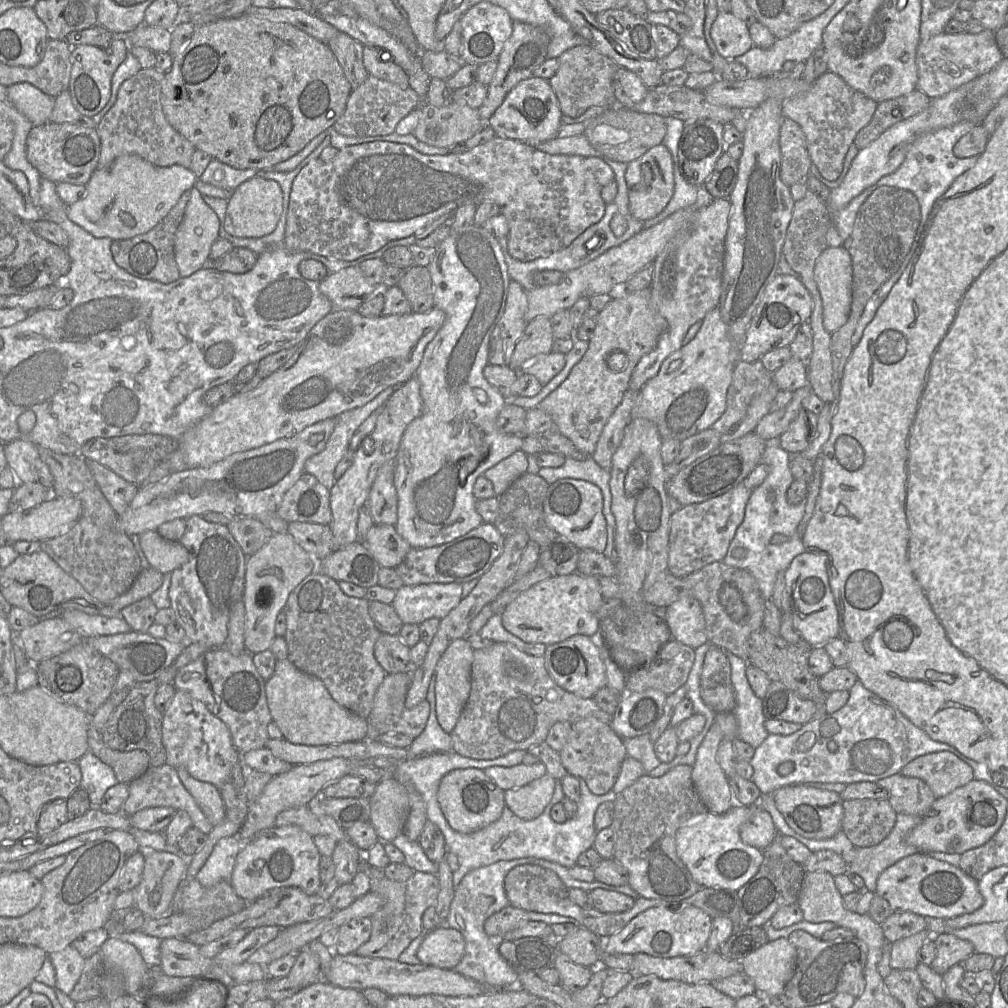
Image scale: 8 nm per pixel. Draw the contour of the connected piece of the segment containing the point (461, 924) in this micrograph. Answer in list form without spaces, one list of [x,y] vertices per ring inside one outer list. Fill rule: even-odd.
[[[534,857],[520,858],[514,860],[498,861],[488,866],[479,867],[468,872],[455,887],[454,898],[450,905],[450,911],[446,920],[446,925],[458,930],[465,940],[465,953],[458,965],[453,968],[456,972],[476,982],[489,987],[490,989],[511,989],[517,987],[518,973],[516,969],[500,954],[496,942],[484,931],[485,921],[494,913],[510,905],[510,901],[504,890],[504,880],[509,871],[515,866],[522,864],[535,864],[554,871],[567,888],[578,888],[589,892],[596,888],[620,892],[633,898],[639,897],[629,885],[608,885],[599,881],[584,882],[574,879],[569,868],[555,862]],[[492,897],[494,899],[491,906],[483,914],[476,914],[475,907],[481,899]]]

